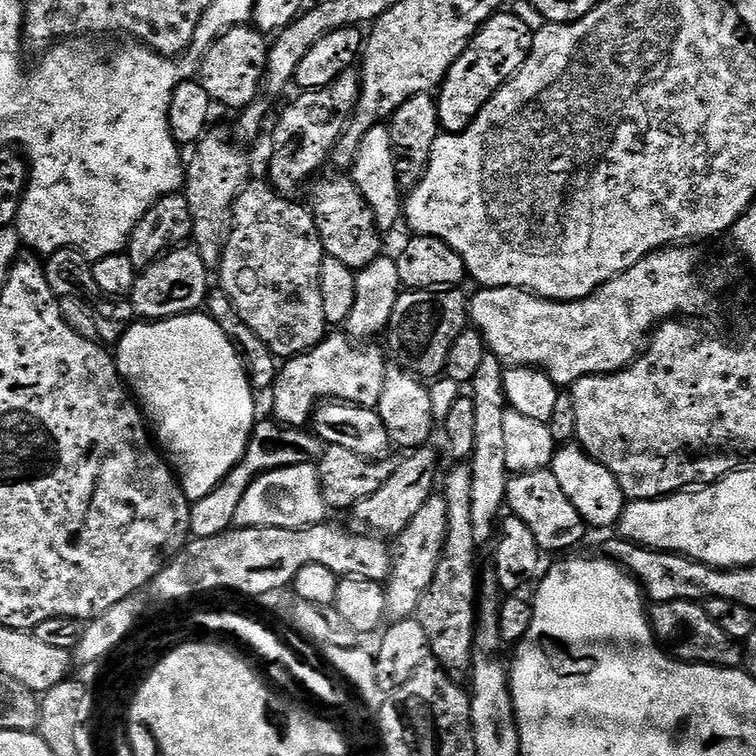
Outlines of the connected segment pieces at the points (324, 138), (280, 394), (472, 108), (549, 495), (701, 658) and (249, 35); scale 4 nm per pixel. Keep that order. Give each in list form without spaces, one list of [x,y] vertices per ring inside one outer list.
[[[346,71],[330,82],[330,86],[304,90],[299,95],[293,104],[285,106],[272,128],[272,157],[268,160],[266,176],[277,192],[285,194],[292,194],[304,179],[307,181],[319,160],[327,161],[331,157],[360,97],[359,71]]]
[[[329,334],[323,342],[303,352],[301,356],[285,359],[279,365],[276,383],[270,389],[271,415],[281,424],[303,428],[312,419],[321,402],[359,404],[361,408],[374,408],[382,398],[384,381],[384,352],[376,342],[353,342],[347,335]]]
[[[508,10],[497,12],[477,30],[476,37],[469,42],[454,66],[450,66],[438,89],[438,118],[445,133],[464,132],[471,126],[486,102],[490,102],[498,89],[528,61],[533,35],[531,28],[521,18],[513,16]]]
[[[548,468],[513,475],[506,490],[506,508],[511,515],[526,522],[528,529],[534,533],[541,553],[544,554],[567,553],[572,550],[567,548],[574,547],[583,538],[584,532],[586,533],[584,520],[578,514],[578,510],[574,510],[570,498],[566,498],[562,486],[558,486],[558,478],[554,478],[554,474]]]
[[[695,600],[653,603],[650,608],[650,623],[656,643],[677,660],[689,664],[715,664],[722,668],[741,667],[741,645],[712,621],[710,614],[706,614],[703,603]]]
[[[237,24],[235,28],[226,30],[226,34],[213,42],[200,60],[198,79],[202,90],[206,90],[206,94],[210,94],[212,101],[219,107],[221,104],[224,108],[243,110],[257,103],[259,96],[256,95],[260,88],[262,92],[266,84],[269,47],[265,33],[255,26]]]

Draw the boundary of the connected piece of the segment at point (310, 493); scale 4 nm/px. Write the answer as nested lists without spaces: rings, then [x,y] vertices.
[[[315,465],[279,468],[259,476],[238,504],[234,526],[238,528],[308,528],[325,521],[328,507],[321,492],[319,469]]]

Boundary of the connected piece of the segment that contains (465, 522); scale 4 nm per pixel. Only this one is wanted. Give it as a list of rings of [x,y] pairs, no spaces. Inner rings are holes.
[[[456,462],[451,465],[448,477],[443,477],[442,495],[448,506],[448,533],[442,546],[438,570],[434,570],[434,582],[426,586],[420,605],[414,616],[422,622],[426,638],[430,638],[431,659],[444,667],[450,679],[464,682],[472,670],[472,647],[476,645],[476,614],[478,611],[478,572],[476,576],[476,551],[474,521],[470,519],[471,463]]]

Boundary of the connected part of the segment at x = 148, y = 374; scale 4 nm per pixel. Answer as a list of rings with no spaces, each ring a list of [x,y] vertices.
[[[200,312],[169,320],[136,322],[115,345],[114,359],[116,369],[150,421],[155,443],[170,461],[186,498],[189,502],[206,498],[206,494],[210,494],[210,490],[214,490],[214,486],[218,486],[218,482],[222,482],[242,458],[258,419],[256,400],[252,397],[253,386],[230,338],[222,334],[207,314]]]

